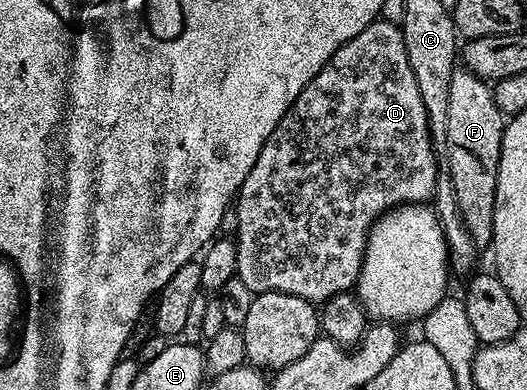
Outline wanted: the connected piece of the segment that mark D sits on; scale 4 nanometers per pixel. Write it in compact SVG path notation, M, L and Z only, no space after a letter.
M374 20L361 33L354 35L354 39L347 41L324 64L322 71L318 71L318 75L310 79L310 83L300 92L296 102L288 108L288 114L280 120L270 139L266 139L254 167L250 167L250 175L246 175L239 193L234 198L234 213L236 209L234 240L238 251L236 276L240 277L242 283L246 283L246 287L250 287L254 294L278 291L286 295L298 295L313 303L325 303L339 293L349 292L360 278L364 248L372 224L397 205L424 203L435 194L438 180L436 153L438 149L433 145L428 132L426 105L422 103L422 95L418 91L418 79L414 79L414 71L410 71L403 28L394 21Z

